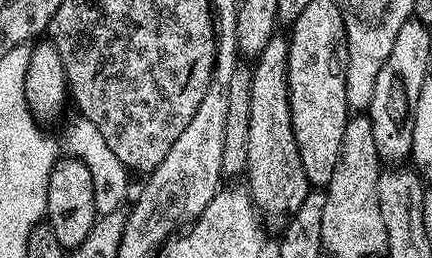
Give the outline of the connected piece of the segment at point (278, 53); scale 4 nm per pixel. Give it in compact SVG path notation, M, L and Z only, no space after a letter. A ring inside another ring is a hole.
M278 33L267 41L255 60L251 77L251 122L247 128L247 180L249 196L270 228L284 229L290 215L303 205L311 185L303 173L303 160L299 158L299 145L295 145L295 129L291 125L291 105L287 85L287 57L289 40Z

